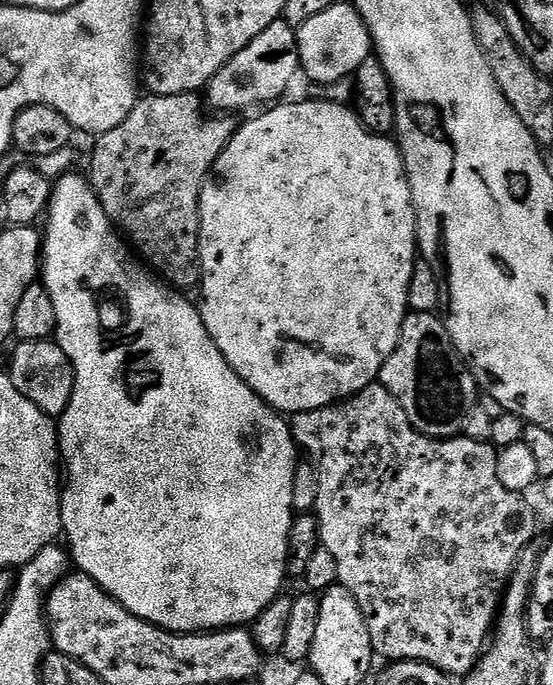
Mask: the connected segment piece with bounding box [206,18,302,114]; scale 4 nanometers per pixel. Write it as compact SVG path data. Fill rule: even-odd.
M283 18L278 19L266 26L246 50L240 50L226 66L222 66L222 70L218 70L218 74L214 74L206 89L207 107L216 114L237 114L247 108L271 105L283 97L286 86L301 70L296 29Z

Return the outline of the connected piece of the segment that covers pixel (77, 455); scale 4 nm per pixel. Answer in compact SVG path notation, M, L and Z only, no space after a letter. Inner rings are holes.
M65 174L55 181L51 203L48 205L46 211L48 236L46 232L42 240L42 283L46 286L50 298L54 298L54 314L56 315L54 340L60 345L60 348L66 354L66 358L72 363L73 378L75 380L69 405L66 406L65 412L58 418L60 458L63 471L66 473L62 480L62 491L60 493L62 526L64 527L62 536L65 541L68 539L66 548L70 553L71 563L94 582L98 582L98 586L102 586L102 590L115 598L130 614L134 614L154 626L165 628L168 632L218 632L222 628L243 628L250 626L258 618L258 614L262 614L262 610L266 610L266 606L270 606L270 602L274 602L282 595L285 591L284 580L287 581L289 579L288 539L290 538L290 526L294 519L294 482L296 481L296 470L298 467L298 459L296 460L298 445L296 439L292 436L289 421L281 413L277 412L275 408L270 407L261 396L254 394L254 390L250 390L250 386L246 386L246 382L242 382L242 378L238 378L238 374L230 366L230 362L226 362L226 358L222 358L222 350L218 350L214 338L210 338L210 330L206 330L206 322L202 322L200 309L186 302L183 291L161 282L137 259L133 249L125 243L116 225L112 223L112 219L108 217L106 210L100 205L100 199L96 197L96 191L92 188L91 183L85 177L83 180L82 177L76 175Z

